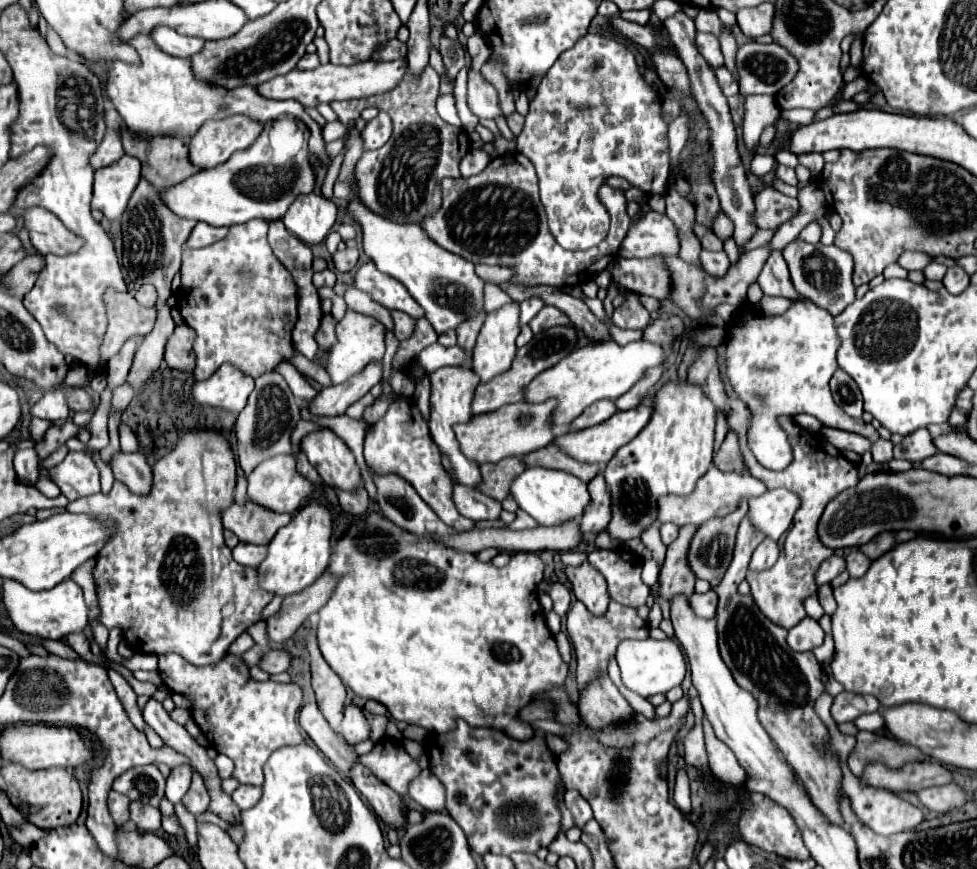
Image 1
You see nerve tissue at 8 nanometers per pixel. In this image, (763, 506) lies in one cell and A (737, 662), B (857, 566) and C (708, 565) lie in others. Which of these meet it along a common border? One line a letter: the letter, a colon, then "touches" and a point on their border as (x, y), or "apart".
A: touches (754, 526)
B: apart
C: touches (748, 505)

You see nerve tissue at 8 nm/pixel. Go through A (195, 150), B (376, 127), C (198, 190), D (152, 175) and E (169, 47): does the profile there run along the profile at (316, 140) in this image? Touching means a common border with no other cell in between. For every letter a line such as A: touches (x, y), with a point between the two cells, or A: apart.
A: touches (224, 119)
B: apart
C: touches (303, 123)
D: touches (168, 135)
E: touches (165, 51)

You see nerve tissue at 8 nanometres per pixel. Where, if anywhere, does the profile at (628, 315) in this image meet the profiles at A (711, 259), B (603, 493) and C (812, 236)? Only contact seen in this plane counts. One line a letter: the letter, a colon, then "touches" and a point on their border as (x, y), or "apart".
A: apart
B: apart
C: apart

